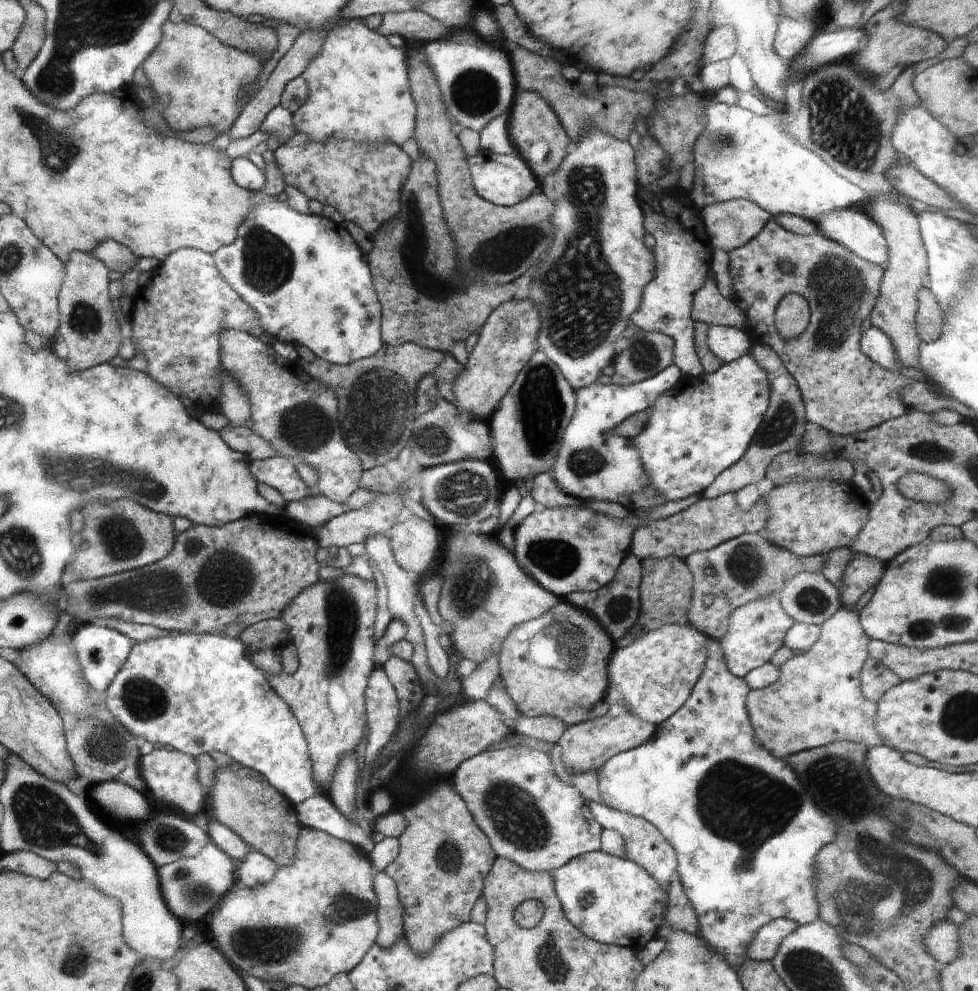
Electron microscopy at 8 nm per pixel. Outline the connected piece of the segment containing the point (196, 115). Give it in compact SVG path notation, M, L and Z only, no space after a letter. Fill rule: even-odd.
M168 21L160 44L142 63L164 108L164 118L175 131L211 128L216 137L230 132L243 108L262 88L260 72L266 60L262 55L232 48L200 25Z

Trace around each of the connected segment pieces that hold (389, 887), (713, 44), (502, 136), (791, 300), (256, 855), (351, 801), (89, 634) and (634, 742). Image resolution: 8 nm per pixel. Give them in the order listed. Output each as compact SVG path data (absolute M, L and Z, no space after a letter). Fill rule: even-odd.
M376 872L373 885L379 902L377 921L379 933L377 943L385 949L393 947L404 932L404 907L399 899L399 892L394 880L384 872Z
M729 24L712 28L704 41L701 68L724 59L728 60L730 56L737 52L736 42L734 29Z
M504 111L479 132L481 148L499 155L519 155L509 135L510 111Z
M798 293L784 295L775 312L774 330L781 339L798 338L809 325L811 310L808 301Z
M251 849L240 862L240 882L251 889L265 885L268 880L272 880L277 869L276 866L277 864L270 857L258 850Z
M347 753L341 757L331 787L326 793L340 814L351 823L356 823L356 782L358 782L358 766L356 755Z
M90 622L75 628L72 636L72 644L75 645L84 678L98 692L107 690L111 686L115 676L119 674L123 664L127 662L132 647L136 643L130 637L96 622Z
M622 712L617 717L605 715L593 716L588 721L568 727L559 740L561 759L568 772L586 772L602 767L605 762L618 753L639 747L655 734L656 726L647 720L632 714Z

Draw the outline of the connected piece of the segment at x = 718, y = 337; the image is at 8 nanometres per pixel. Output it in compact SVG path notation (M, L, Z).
M710 325L707 332L709 349L723 364L738 360L750 350L752 336L747 331L724 325Z

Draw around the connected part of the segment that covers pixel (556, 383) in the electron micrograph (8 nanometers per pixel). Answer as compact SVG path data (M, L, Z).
M537 348L488 421L493 452L498 458L498 462L494 462L498 466L496 470L502 470L500 474L504 474L506 480L522 480L524 484L532 482L533 476L544 476L553 468L574 406L575 390L556 364Z

